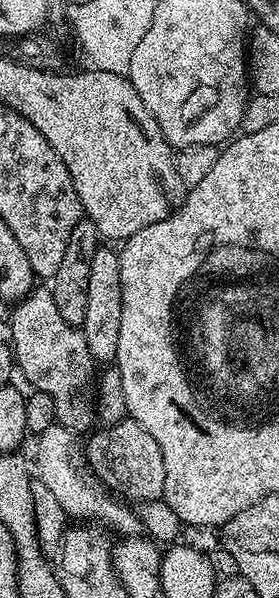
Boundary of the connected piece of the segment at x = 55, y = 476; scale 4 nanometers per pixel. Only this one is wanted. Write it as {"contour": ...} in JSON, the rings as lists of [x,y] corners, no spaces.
{"contour":[[[58,422],[53,423],[51,429],[43,429],[43,433],[36,436],[35,439],[35,443],[37,443],[36,478],[41,479],[43,484],[51,489],[52,495],[59,501],[63,513],[70,520],[96,521],[114,532],[116,532],[115,530],[125,531],[121,533],[126,536],[141,535],[143,528],[138,512],[130,510],[128,508],[130,506],[126,502],[98,486],[83,470],[83,451],[82,448],[81,451],[77,448],[77,439],[78,436],[74,432],[67,430]]]}

